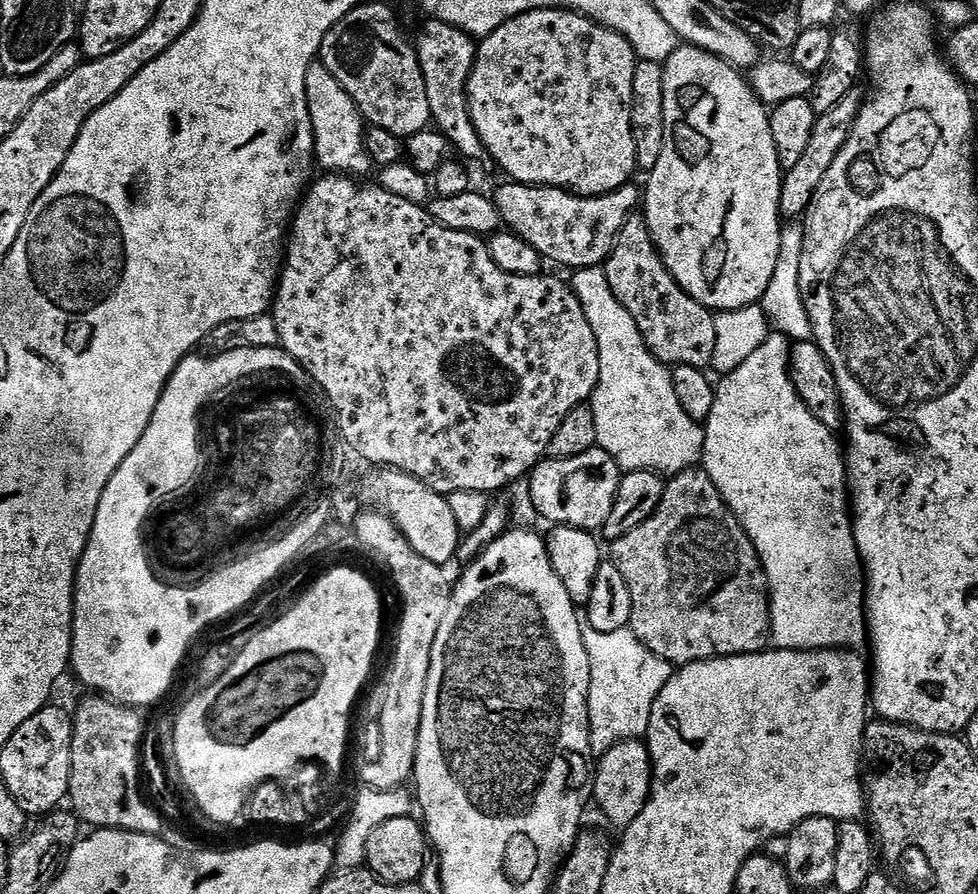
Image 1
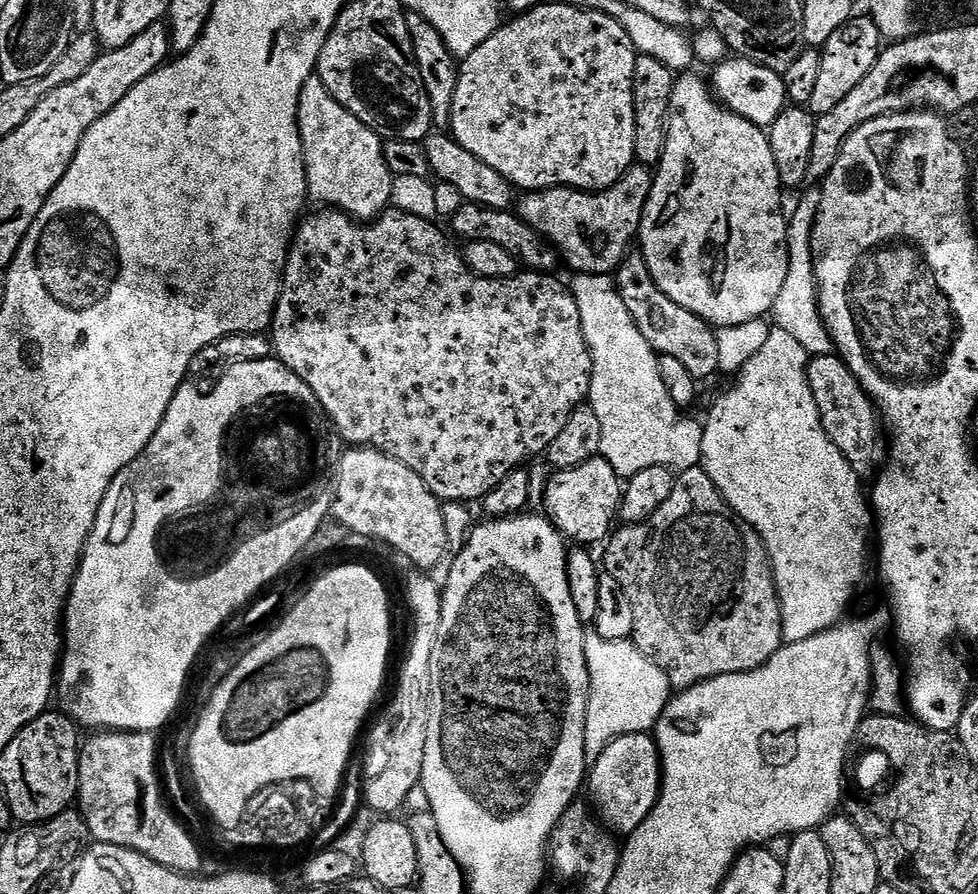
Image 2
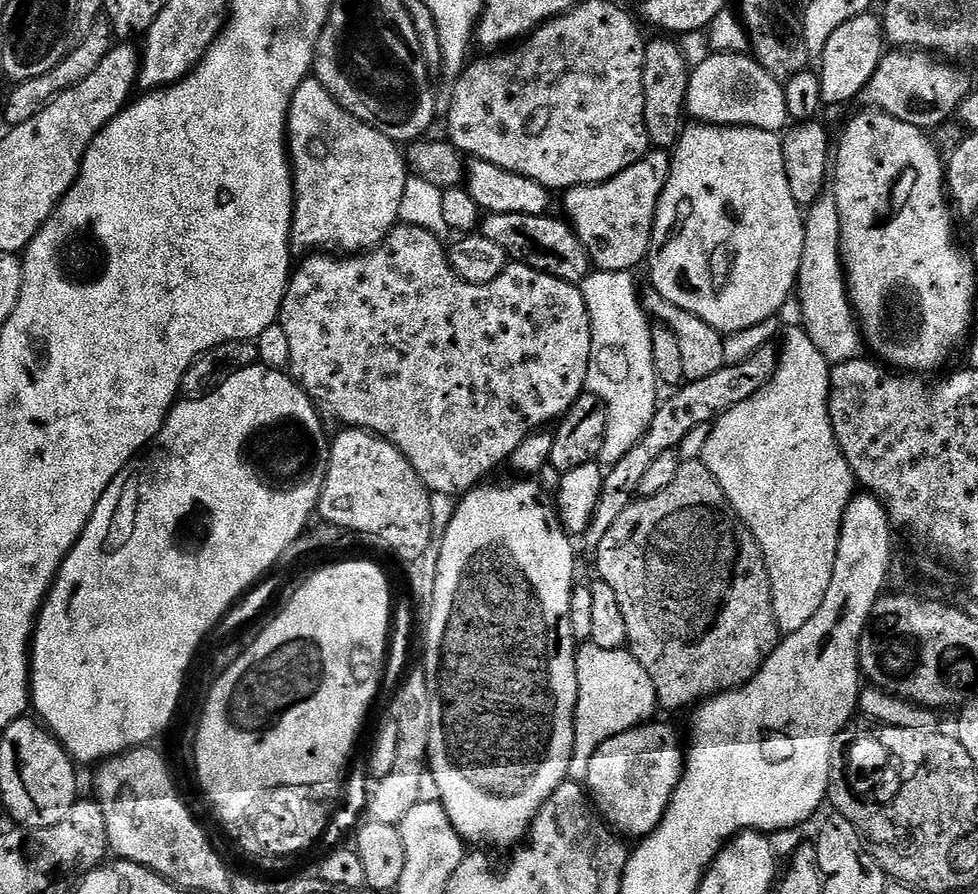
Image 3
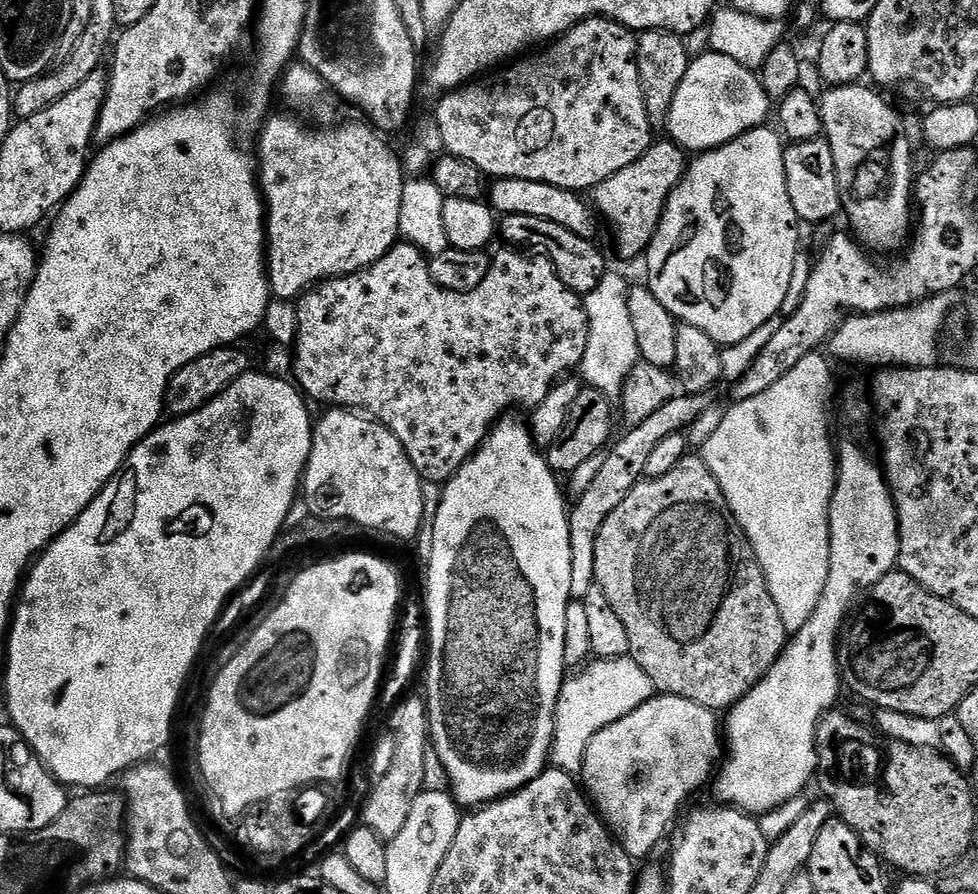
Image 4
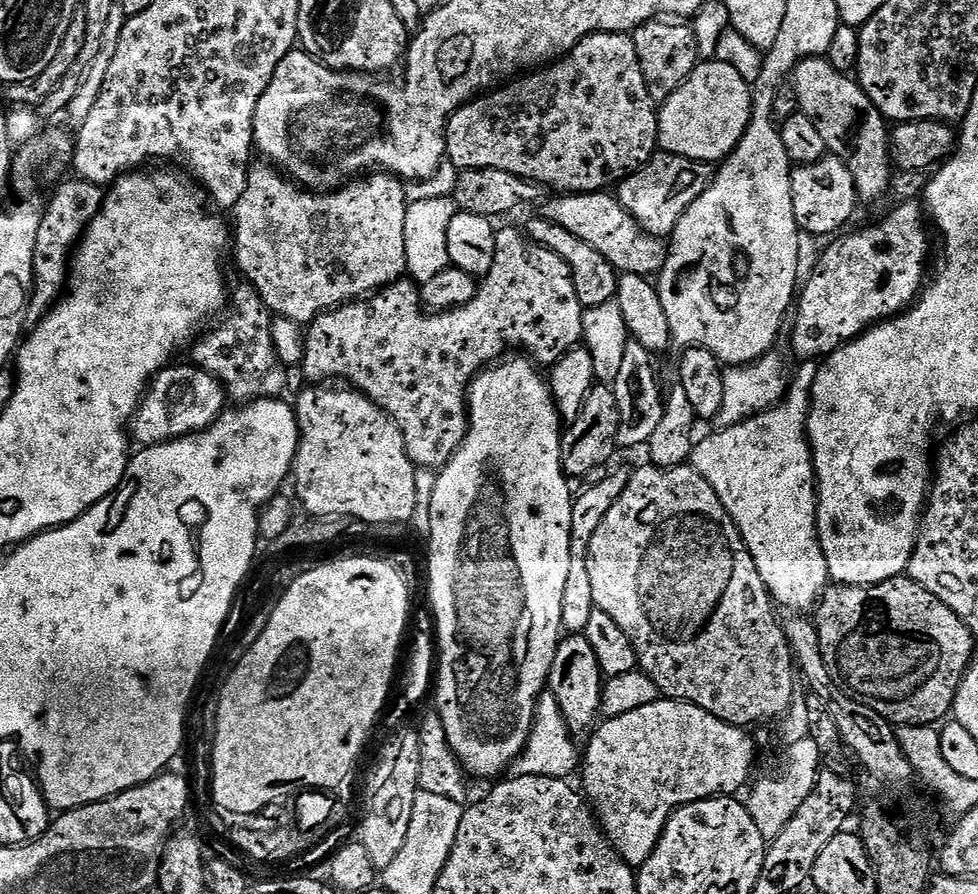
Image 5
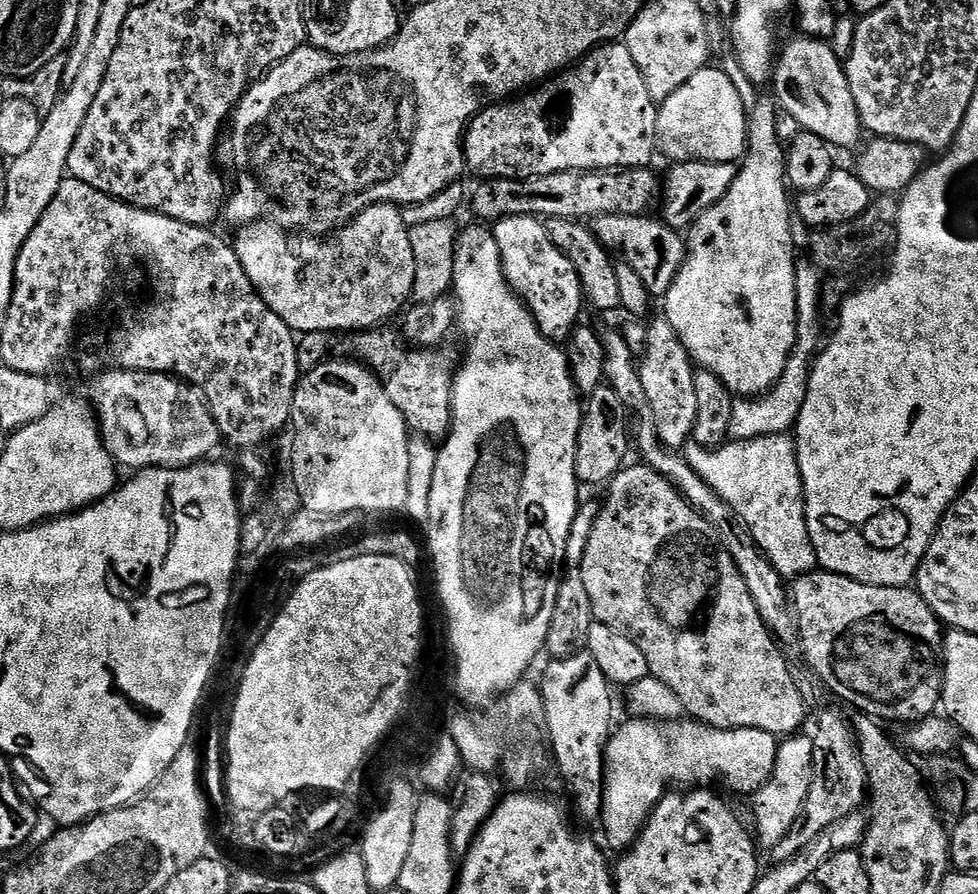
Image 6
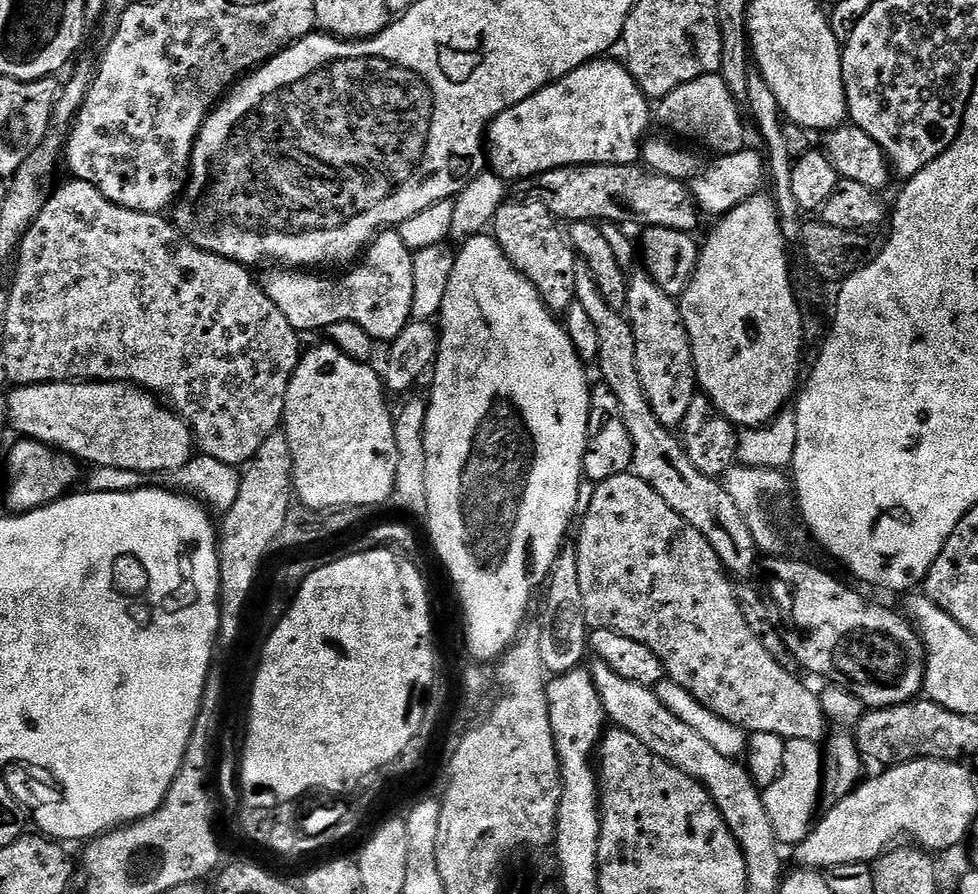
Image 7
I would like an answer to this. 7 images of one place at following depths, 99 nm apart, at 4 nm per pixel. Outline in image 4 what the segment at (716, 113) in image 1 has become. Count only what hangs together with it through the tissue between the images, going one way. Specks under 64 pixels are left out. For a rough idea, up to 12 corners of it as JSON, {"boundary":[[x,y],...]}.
{"boundary":[[785,141],[699,153],[646,287],[718,345],[776,320],[801,255]]}

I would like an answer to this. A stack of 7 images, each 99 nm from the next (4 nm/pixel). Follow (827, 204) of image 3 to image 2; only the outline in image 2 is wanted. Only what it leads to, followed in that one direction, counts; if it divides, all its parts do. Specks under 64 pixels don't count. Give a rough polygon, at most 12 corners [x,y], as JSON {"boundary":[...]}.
{"boundary":[[821,189],[788,216],[788,269],[771,315],[809,357],[834,345],[820,313],[813,228]]}

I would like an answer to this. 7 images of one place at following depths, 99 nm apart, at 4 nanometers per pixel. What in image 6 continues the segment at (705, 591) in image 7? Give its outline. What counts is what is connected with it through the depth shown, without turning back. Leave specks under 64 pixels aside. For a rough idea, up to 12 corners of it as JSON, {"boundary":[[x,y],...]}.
{"boundary":[[640,462],[586,542],[593,621],[712,728],[803,729],[716,527]]}

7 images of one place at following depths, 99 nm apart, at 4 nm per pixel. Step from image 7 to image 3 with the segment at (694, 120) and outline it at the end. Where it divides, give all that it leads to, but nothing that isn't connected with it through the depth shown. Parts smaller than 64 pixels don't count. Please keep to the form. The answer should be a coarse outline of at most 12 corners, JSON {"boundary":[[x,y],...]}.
{"boundary":[[711,53],[691,71],[700,124],[789,125],[783,83],[755,57]]}

